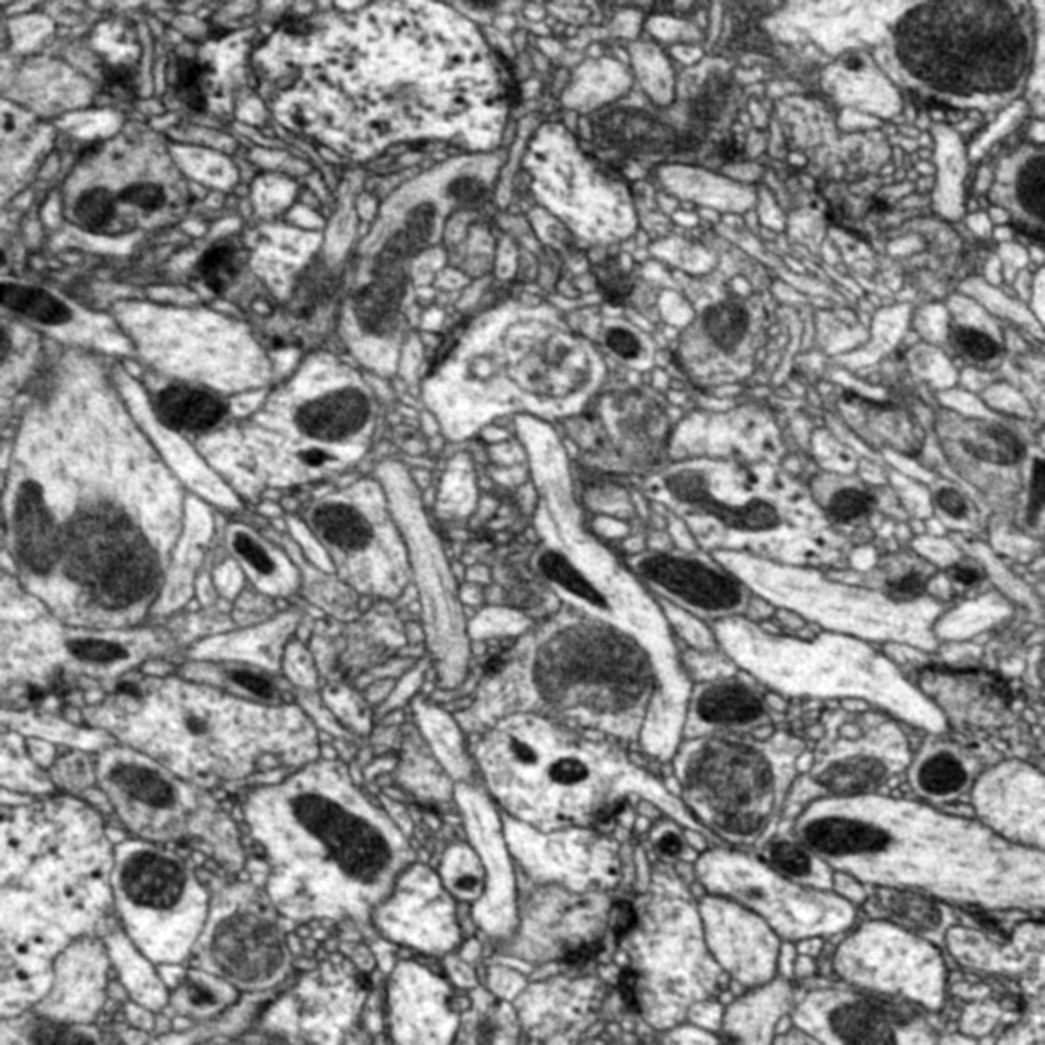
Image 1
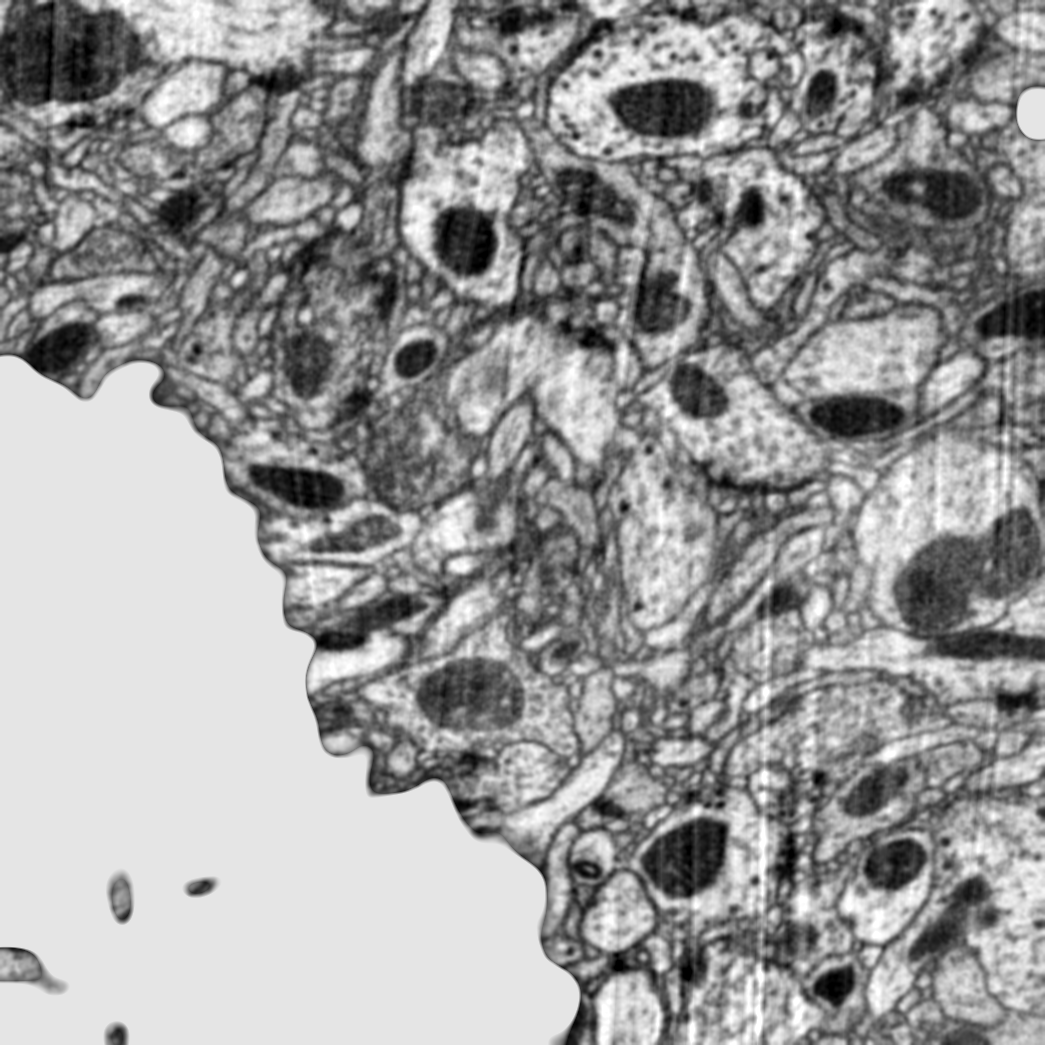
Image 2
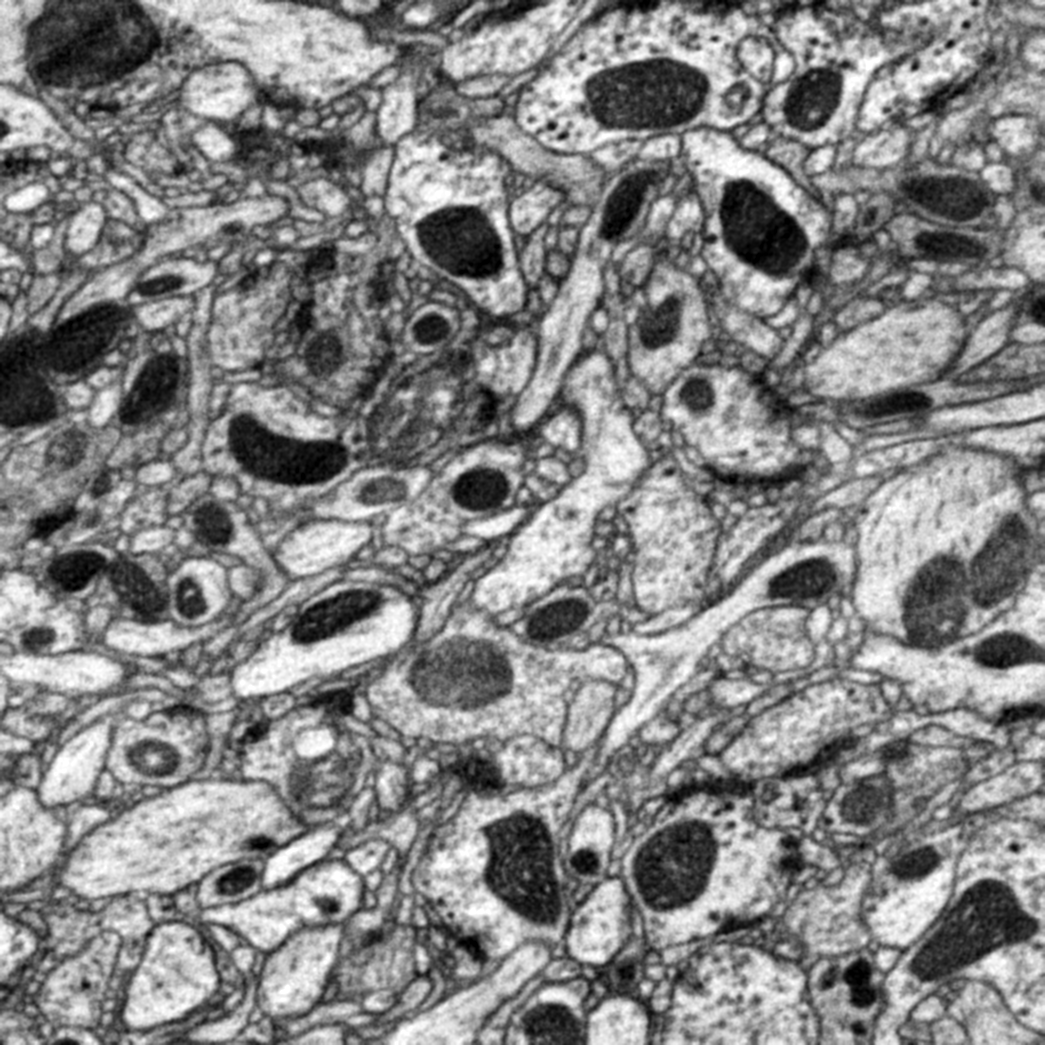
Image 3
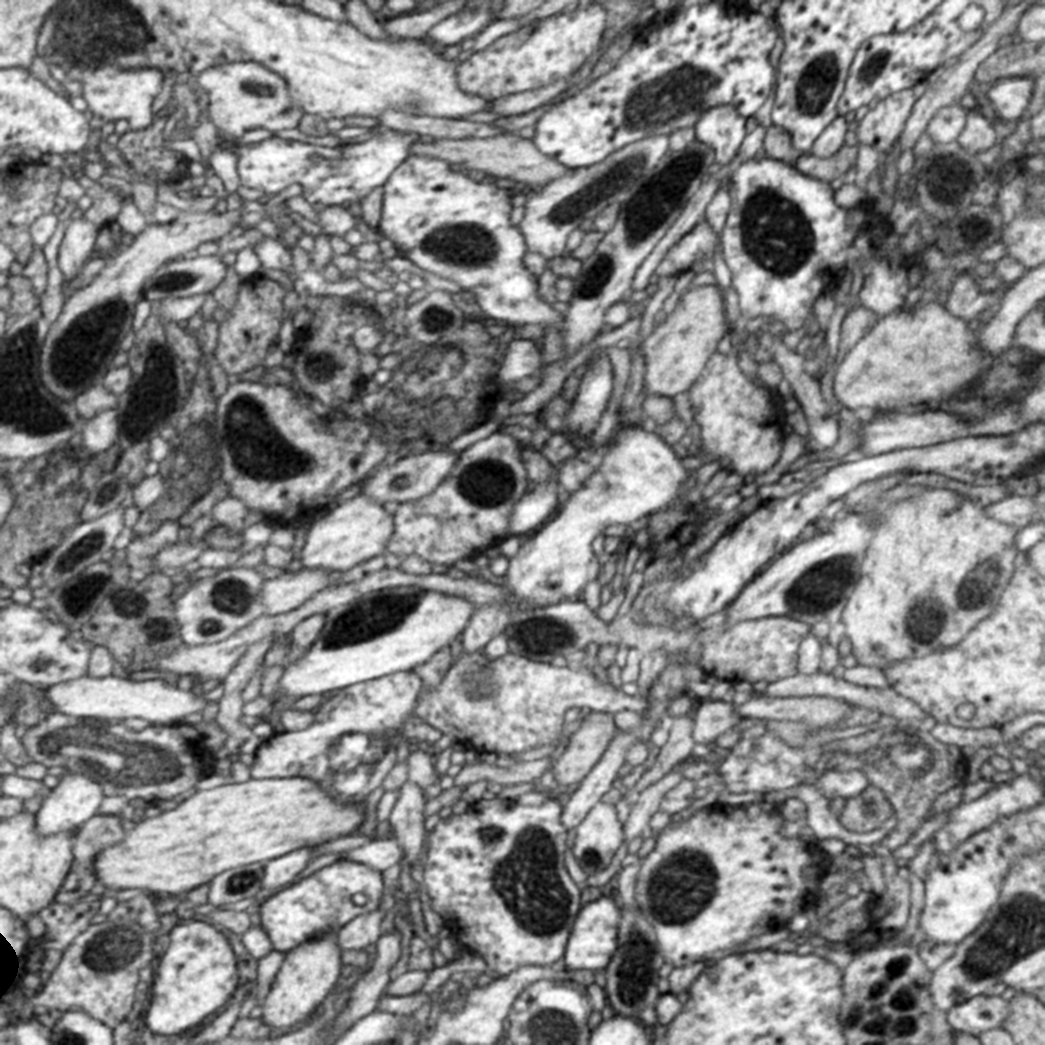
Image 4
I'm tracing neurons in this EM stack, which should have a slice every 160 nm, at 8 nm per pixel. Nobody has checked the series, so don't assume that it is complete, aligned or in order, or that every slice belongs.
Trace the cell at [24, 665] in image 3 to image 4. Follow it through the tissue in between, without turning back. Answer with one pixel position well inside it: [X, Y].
[111, 698]

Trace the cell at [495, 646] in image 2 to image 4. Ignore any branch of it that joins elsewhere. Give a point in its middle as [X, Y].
[511, 706]

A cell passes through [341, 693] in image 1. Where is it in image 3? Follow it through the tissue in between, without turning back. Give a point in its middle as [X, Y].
[727, 693]

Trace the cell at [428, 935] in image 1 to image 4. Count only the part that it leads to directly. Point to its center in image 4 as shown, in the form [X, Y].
[594, 940]

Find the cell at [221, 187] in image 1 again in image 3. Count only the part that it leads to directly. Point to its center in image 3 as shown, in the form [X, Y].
[886, 150]

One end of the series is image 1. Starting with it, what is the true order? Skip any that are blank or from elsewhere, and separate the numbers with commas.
1, 2, 3, 4

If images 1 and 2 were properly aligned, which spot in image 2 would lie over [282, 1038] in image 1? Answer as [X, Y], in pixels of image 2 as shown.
[765, 1032]

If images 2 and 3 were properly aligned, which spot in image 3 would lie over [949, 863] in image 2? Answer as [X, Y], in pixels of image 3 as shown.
[958, 873]

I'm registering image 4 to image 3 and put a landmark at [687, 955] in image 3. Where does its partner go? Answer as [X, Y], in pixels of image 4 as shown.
[699, 965]

